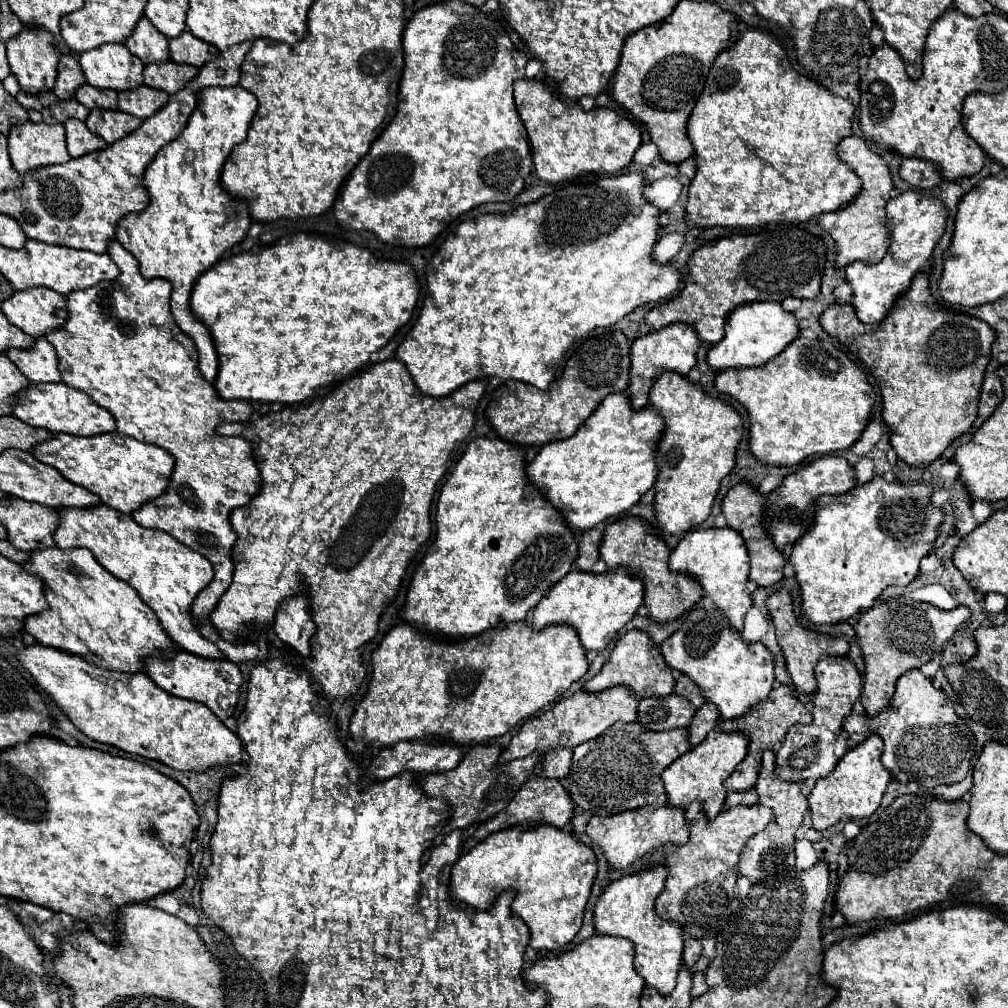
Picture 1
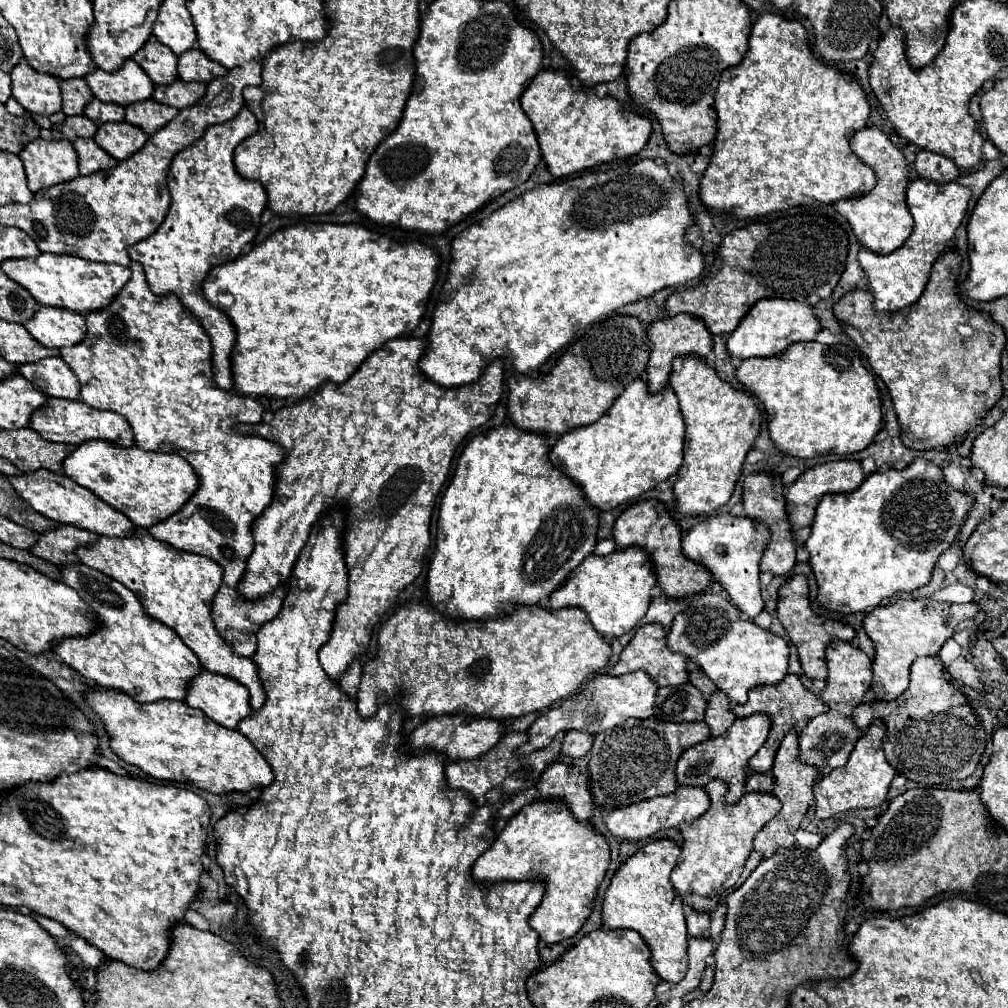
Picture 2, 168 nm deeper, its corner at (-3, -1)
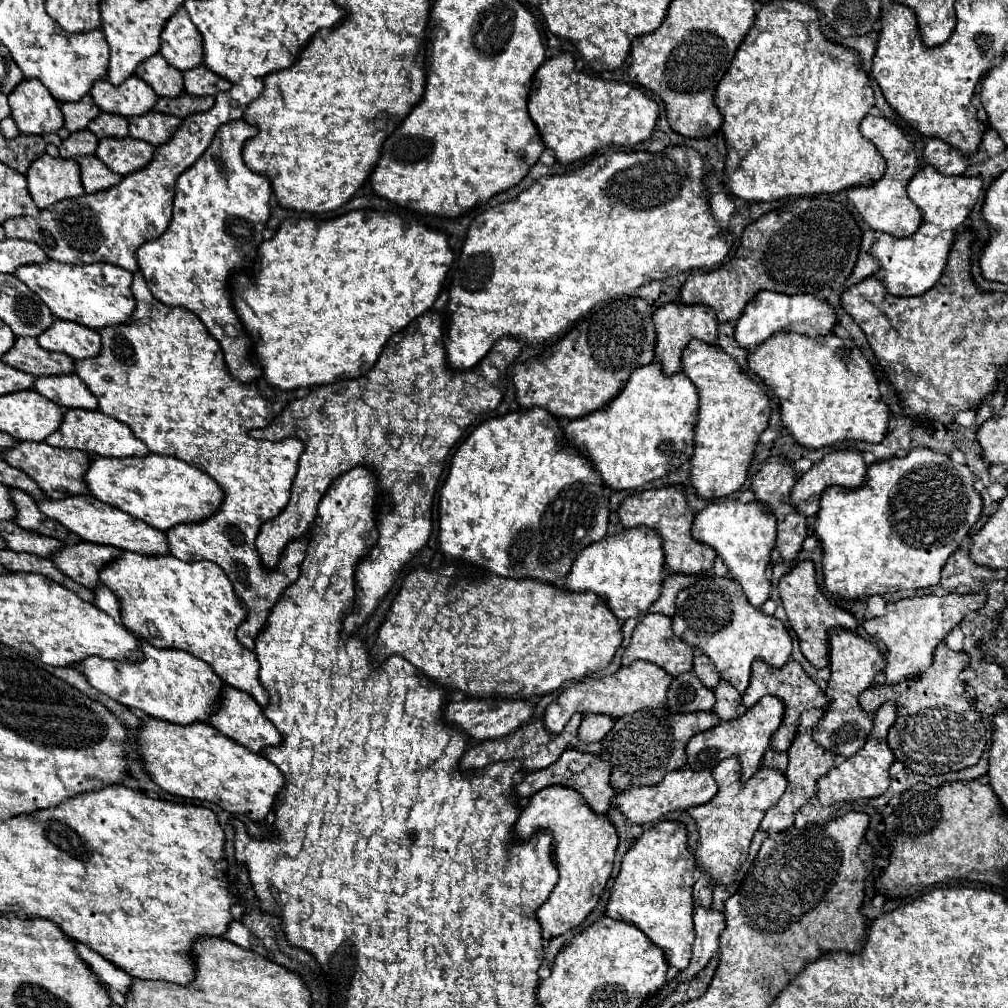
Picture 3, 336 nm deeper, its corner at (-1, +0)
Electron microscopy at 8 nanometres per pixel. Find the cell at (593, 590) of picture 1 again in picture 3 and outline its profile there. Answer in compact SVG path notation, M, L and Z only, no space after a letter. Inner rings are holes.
M630 527L622 533L606 535L598 543L584 547L574 559L574 567L566 579L568 591L592 591L600 595L620 621L638 617L650 609L660 597L664 573L664 551L660 535L648 527Z

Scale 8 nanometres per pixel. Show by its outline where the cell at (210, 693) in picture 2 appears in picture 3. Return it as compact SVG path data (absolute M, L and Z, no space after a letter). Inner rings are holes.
M224 687L224 701L220 701L220 711L216 715L210 717L210 725L214 729L218 729L222 735L234 739L236 743L240 743L242 747L246 747L248 751L254 751L254 753L260 753L262 749L266 747L274 747L274 745L280 745L280 733L278 729L268 721L268 717L264 715L262 707L258 703L254 703L254 699L250 699L250 695L246 695L244 691L238 691L238 689L230 689L230 687Z

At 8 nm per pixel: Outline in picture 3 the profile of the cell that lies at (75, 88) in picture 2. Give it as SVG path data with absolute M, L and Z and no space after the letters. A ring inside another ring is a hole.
M90 95L82 97L82 99L76 101L76 103L62 103L60 109L62 109L62 113L64 113L64 127L66 127L70 133L86 129L88 123L100 115L100 109L96 107L96 103L92 101Z

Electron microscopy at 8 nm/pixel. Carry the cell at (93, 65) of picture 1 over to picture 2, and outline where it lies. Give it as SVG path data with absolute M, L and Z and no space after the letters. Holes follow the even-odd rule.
M128 60L128 64L120 68L120 72L104 72L96 68L88 76L84 76L84 80L88 82L96 98L120 106L148 100L154 90L152 80L148 80L148 74L134 60Z

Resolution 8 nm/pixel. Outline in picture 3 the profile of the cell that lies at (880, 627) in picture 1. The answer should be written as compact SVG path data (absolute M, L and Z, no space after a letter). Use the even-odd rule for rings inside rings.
M946 593L946 595L924 595L924 597L912 597L912 599L900 599L896 603L888 603L886 605L886 615L884 617L876 617L876 619L868 619L864 621L864 629L868 635L872 635L874 639L880 639L888 653L886 653L886 683L898 683L898 681L906 681L922 671L926 671L932 663L934 657L934 649L936 645L964 619L964 615L968 611L978 611L982 605L986 603L986 595L984 593L966 593L966 595L958 595L958 593Z

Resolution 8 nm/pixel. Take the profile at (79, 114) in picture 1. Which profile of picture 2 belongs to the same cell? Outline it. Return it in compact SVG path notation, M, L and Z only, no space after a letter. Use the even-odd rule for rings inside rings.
M84 114L68 116L62 124L52 126L52 138L54 140L70 140L72 142L78 136L92 138L94 132L96 132L96 124L92 124L92 120L88 120Z

